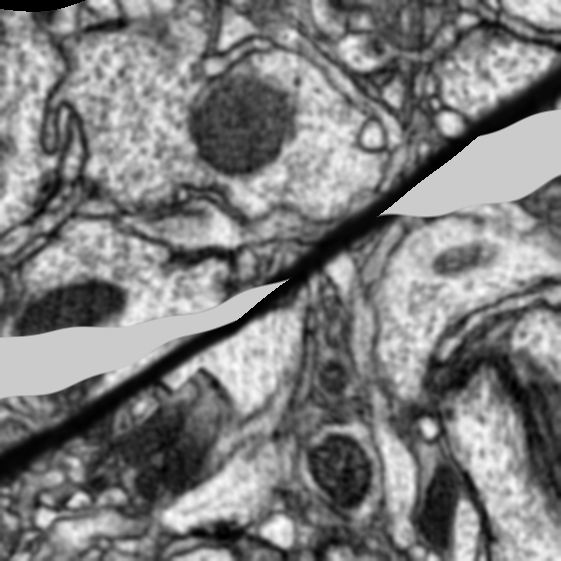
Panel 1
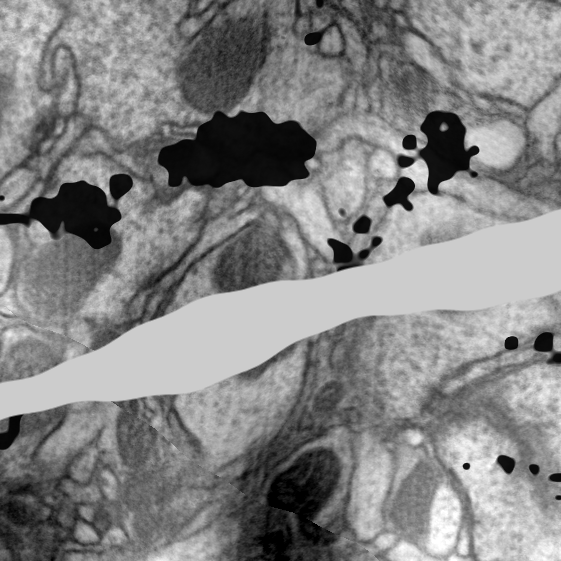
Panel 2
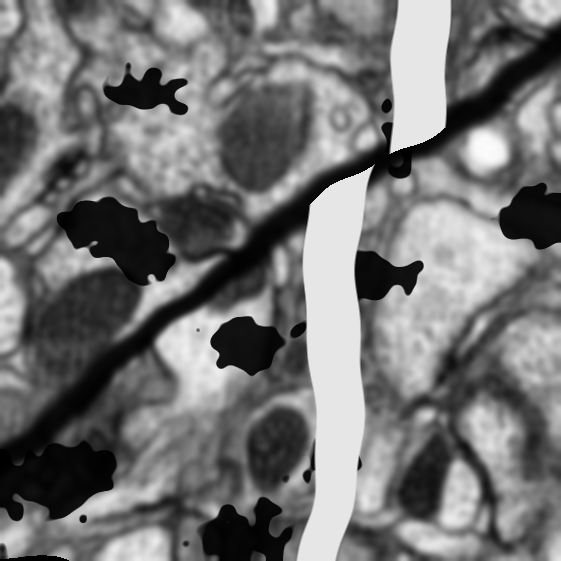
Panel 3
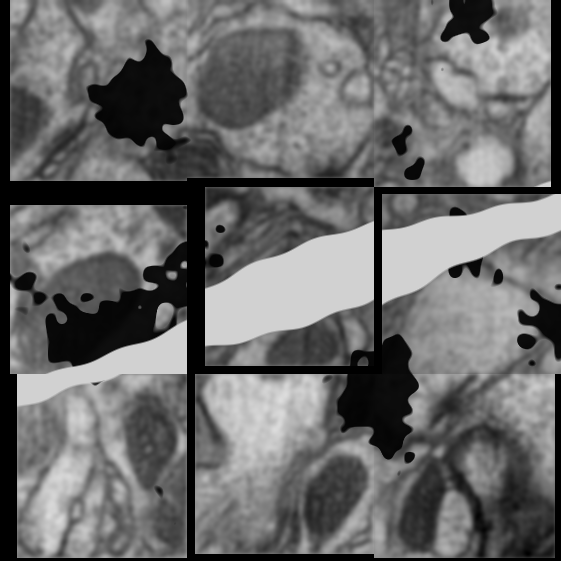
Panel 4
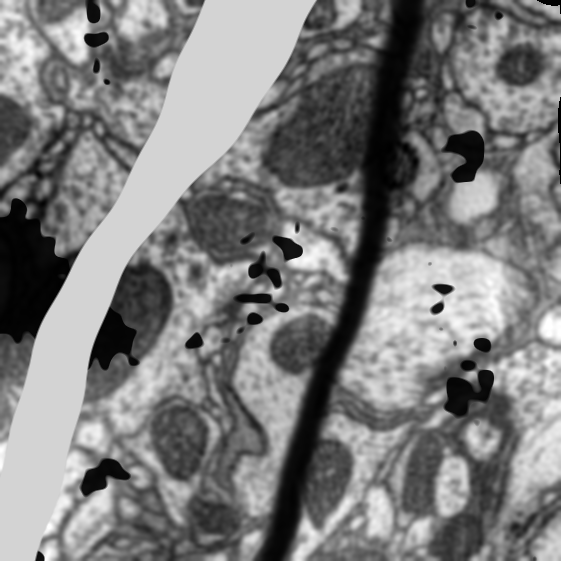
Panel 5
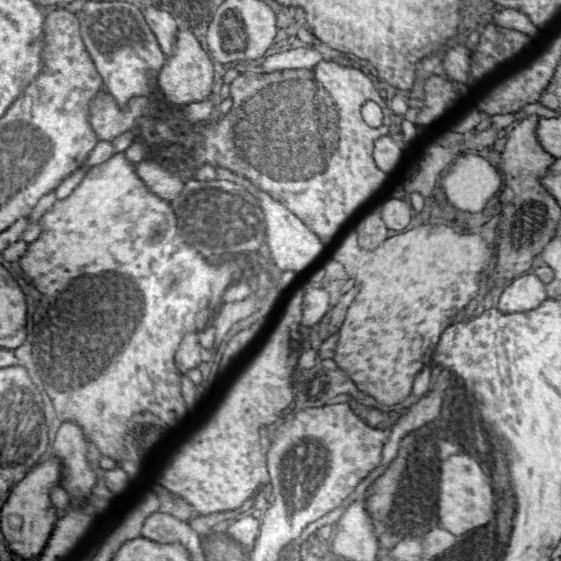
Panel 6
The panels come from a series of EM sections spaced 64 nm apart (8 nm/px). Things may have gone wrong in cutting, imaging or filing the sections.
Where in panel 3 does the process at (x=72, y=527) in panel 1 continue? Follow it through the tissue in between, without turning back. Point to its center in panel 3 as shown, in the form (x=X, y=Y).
(x=15, y=541)

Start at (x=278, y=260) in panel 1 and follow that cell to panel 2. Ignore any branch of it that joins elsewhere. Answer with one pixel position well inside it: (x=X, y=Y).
(x=243, y=203)

